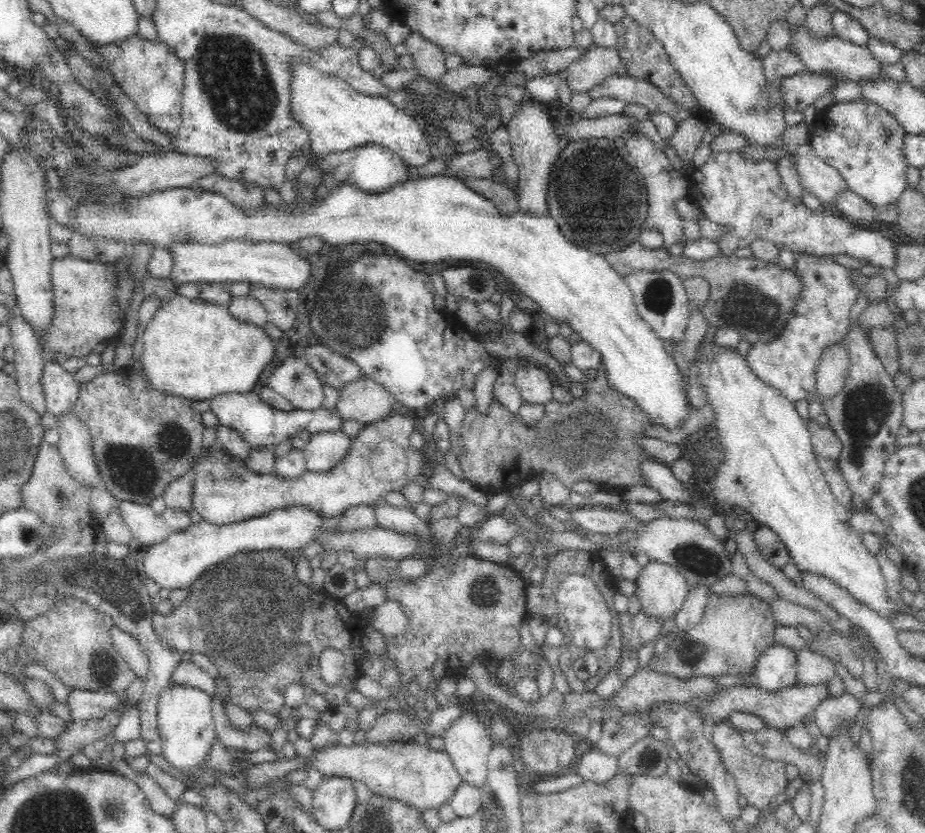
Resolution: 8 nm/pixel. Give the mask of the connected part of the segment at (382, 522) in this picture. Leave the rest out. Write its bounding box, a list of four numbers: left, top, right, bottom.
[374,501,430,535]

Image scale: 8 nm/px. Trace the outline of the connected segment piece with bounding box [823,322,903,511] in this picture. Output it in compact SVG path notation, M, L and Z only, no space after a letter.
M858 322L848 330L849 375L844 388L832 399L823 402L823 410L829 418L828 426L840 439L838 463L842 475L853 495L858 511L870 511L876 496L882 496L882 484L886 480L886 464L897 450L897 436L902 428L902 395L894 389L890 376L884 373L869 339L858 333Z

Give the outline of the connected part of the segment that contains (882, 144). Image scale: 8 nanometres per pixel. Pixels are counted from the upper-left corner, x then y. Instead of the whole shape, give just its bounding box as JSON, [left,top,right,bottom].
[809,100,906,210]

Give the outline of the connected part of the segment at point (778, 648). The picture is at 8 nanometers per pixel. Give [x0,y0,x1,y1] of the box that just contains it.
[752,645,797,694]

